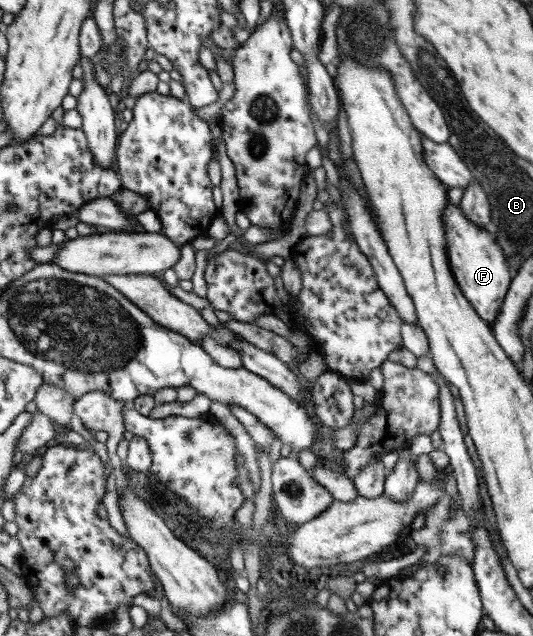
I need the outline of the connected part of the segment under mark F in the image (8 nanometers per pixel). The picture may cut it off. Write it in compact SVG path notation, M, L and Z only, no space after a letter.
M447 196L446 207L444 207L444 226L446 226L448 260L458 286L478 314L485 320L494 322L512 276L503 251L496 244L495 235L492 230L479 228L469 220L463 214L459 204L454 205L448 202Z

